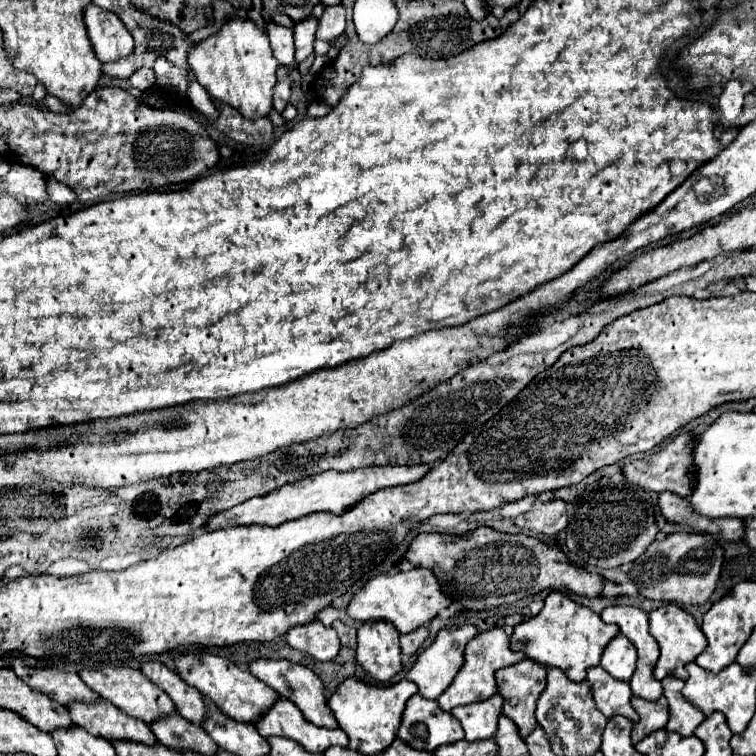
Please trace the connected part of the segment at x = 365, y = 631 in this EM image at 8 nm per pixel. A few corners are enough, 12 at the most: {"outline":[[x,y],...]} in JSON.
{"outline":[[391,622],[357,630],[357,662],[375,680],[401,672]]}

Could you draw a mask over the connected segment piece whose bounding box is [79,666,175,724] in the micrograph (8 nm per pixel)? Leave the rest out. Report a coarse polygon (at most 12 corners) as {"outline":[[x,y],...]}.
{"outline":[[129,666],[81,670],[101,698],[151,724],[175,712],[167,692]]}

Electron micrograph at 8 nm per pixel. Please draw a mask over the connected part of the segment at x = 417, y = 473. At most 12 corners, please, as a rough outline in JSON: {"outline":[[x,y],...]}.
{"outline":[[431,468],[327,470],[249,498],[209,528],[279,526],[341,514],[383,488],[413,484]]}

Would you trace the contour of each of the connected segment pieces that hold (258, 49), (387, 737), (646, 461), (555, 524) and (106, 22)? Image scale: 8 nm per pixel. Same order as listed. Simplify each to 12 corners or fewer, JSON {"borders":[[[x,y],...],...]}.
{"borders":[[[231,18],[189,56],[211,98],[247,118],[273,110],[267,34]],[[347,678],[327,700],[351,750],[379,754],[395,740],[409,680]],[[691,438],[623,466],[647,492],[691,494]],[[563,500],[539,502],[513,520],[553,536],[567,526]],[[89,4],[85,26],[103,64],[127,58],[133,36],[115,12]]]}

